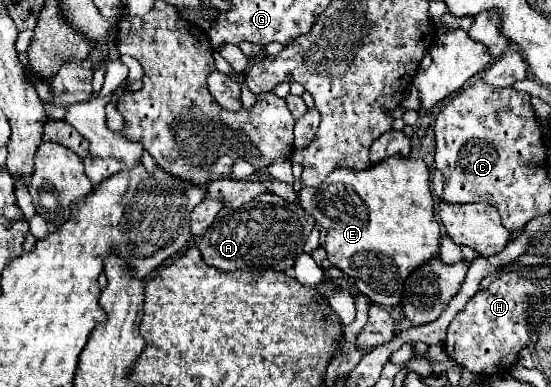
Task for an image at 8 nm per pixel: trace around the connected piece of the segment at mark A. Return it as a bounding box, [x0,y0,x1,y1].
[194,192,316,272]

